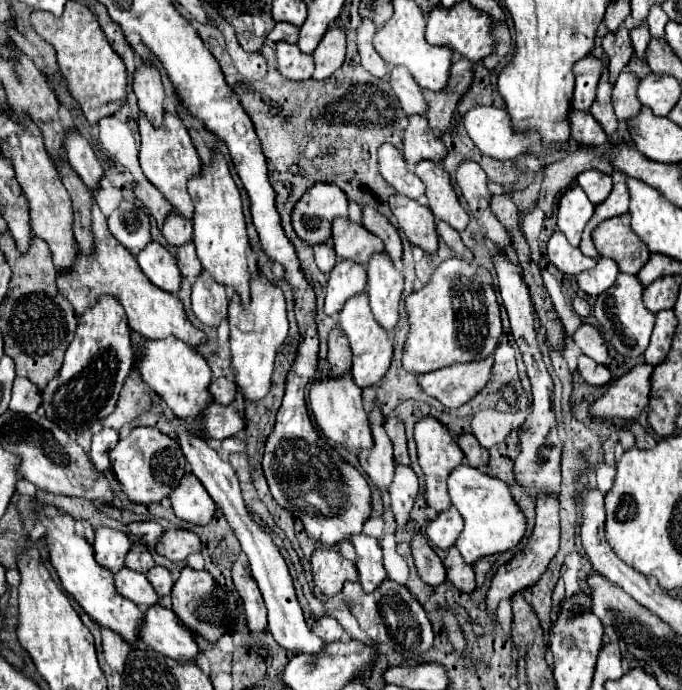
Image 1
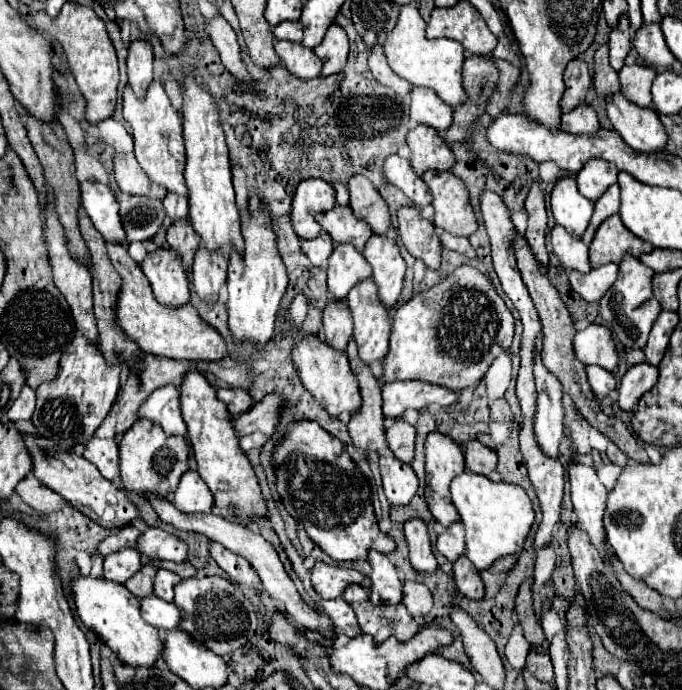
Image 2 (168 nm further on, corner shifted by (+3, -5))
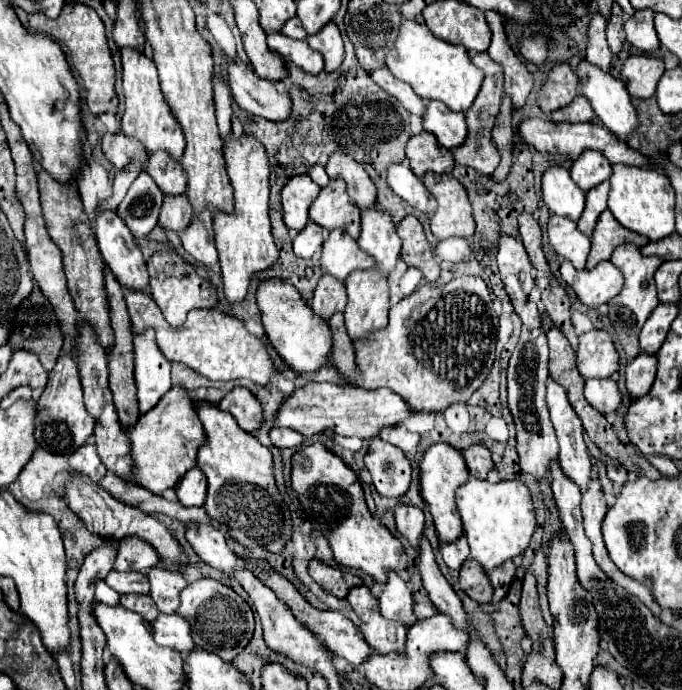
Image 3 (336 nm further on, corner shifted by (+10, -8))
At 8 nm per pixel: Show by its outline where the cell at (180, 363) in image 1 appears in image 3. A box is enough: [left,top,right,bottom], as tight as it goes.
[194,386,292,554]

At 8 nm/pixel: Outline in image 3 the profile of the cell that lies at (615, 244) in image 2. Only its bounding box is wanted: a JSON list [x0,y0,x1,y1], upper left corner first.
[586,210,648,268]

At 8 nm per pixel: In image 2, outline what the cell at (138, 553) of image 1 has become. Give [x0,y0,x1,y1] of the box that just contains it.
[125,563,157,597]

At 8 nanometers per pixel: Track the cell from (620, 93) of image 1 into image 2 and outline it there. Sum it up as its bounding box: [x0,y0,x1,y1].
[619,65,657,107]

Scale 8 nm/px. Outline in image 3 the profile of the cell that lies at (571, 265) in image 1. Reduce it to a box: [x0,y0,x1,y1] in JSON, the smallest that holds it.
[548,216,590,270]

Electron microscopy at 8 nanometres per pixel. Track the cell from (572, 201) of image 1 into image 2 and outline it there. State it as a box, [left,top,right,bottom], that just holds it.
[549,175,593,237]

